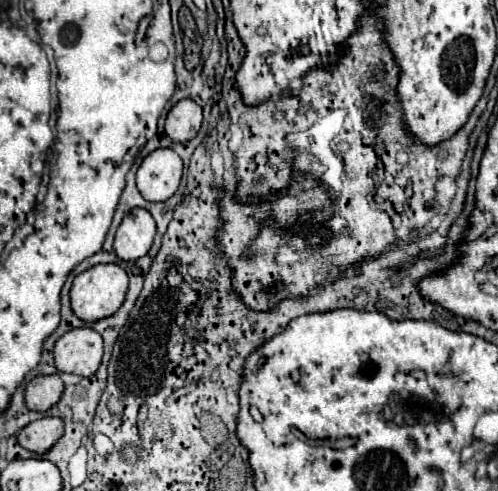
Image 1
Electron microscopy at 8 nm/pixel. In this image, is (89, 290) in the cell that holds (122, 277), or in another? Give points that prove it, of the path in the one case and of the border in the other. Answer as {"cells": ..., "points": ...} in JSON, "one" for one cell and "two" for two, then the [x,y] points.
{"cells":"one","points":[[105,291]]}

